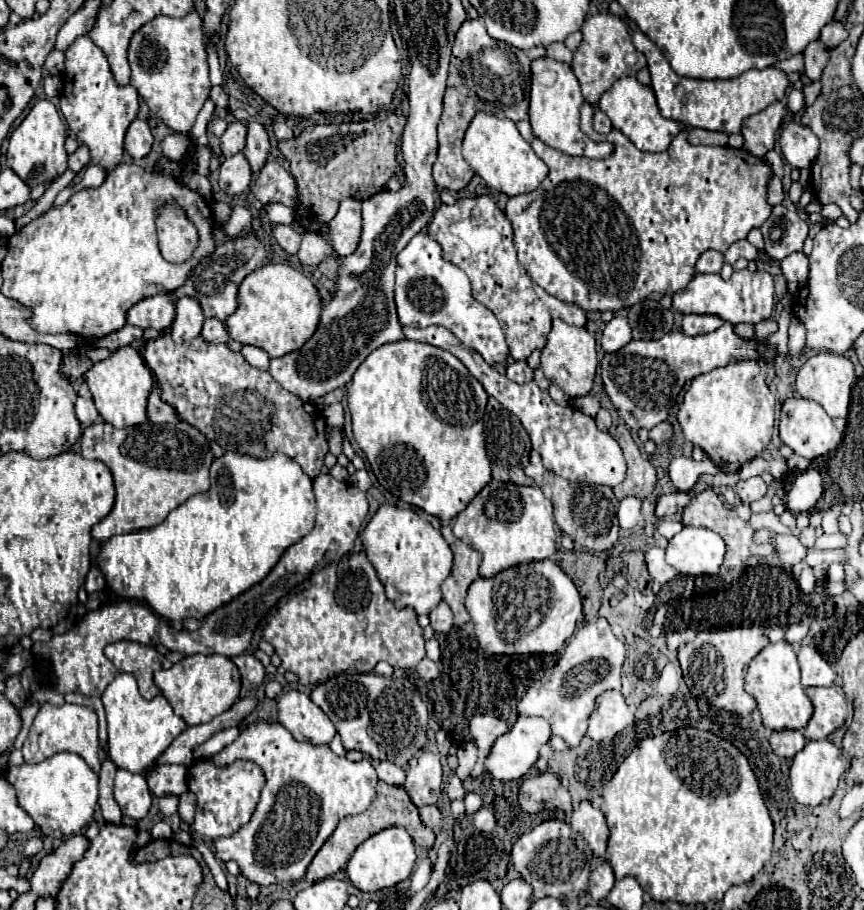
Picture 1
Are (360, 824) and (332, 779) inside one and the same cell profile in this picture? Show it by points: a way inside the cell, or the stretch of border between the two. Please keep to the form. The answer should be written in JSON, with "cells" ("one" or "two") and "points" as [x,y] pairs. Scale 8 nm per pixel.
{"cells":"two","points":[[325,843],[332,836],[338,823],[344,817],[364,813],[370,807],[372,801],[376,798],[376,787],[379,780]]}

